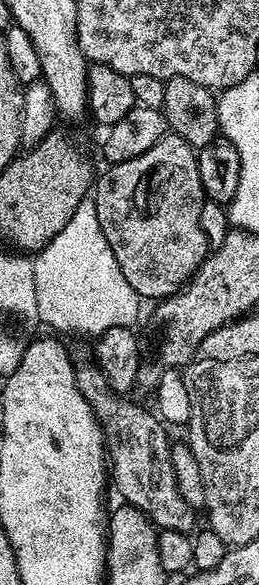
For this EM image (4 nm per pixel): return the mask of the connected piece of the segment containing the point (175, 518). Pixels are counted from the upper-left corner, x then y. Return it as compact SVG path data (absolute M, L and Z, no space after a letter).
M73 350L75 384L87 400L93 415L100 422L107 439L107 458L111 463L111 482L117 485L122 503L139 508L161 530L174 530L189 534L197 518L194 507L179 496L179 484L175 484L175 472L171 469L171 438L165 435L166 427L156 413L144 410L128 397L117 394L107 384L103 372L97 367L97 359L85 350Z

